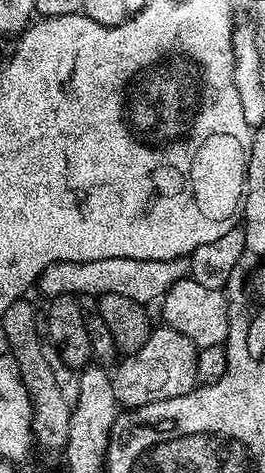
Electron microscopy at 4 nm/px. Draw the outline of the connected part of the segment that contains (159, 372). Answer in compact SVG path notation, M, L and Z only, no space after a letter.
M163 324L157 325L146 344L142 344L138 352L121 357L118 365L111 371L117 403L121 407L135 408L154 404L158 400L186 396L186 392L195 390L198 385L197 353L197 346L185 334Z

